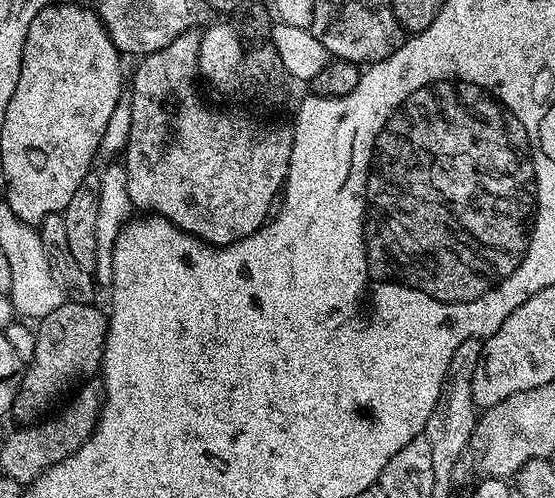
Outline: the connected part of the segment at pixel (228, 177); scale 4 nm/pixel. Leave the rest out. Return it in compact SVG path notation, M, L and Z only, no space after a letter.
M187 31L176 37L172 45L164 45L164 49L156 49L156 53L137 60L134 80L128 83L130 132L126 135L124 158L128 177L126 192L131 208L139 207L139 212L164 217L211 247L227 247L255 235L271 218L272 208L286 186L294 129L282 123L257 123L246 115L209 107L198 96L200 45L199 32Z

